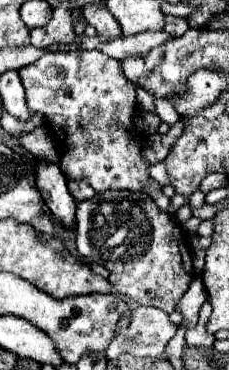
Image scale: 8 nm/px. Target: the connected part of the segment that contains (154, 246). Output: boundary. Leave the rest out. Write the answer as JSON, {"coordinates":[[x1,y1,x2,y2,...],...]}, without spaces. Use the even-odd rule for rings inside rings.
{"coordinates":[[105,191,77,205,77,251,91,263,99,263,109,269,109,283,113,289,137,301,139,305,159,307,173,313,175,303,187,291,193,279,192,261,183,261,183,249,187,247,185,231,165,211,161,211,149,195,135,195,131,191]]}

